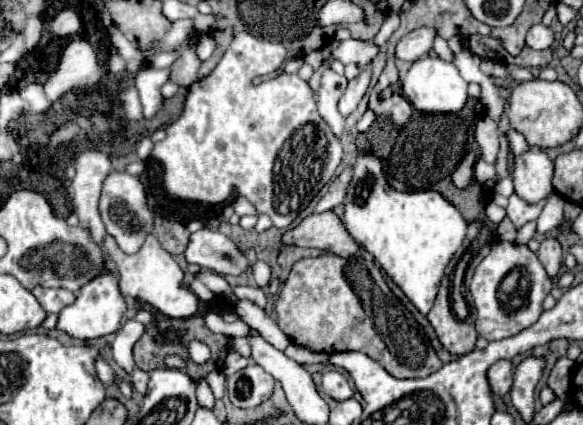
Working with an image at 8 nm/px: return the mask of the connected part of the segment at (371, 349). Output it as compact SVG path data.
M336 254L298 260L292 266L276 302L280 330L294 344L306 346L314 352L364 352L394 378L424 378L438 370L442 362L438 360L424 328L394 296L382 276L382 270L376 264L370 266L368 272L374 290L364 302L344 276L346 264L348 258Z

